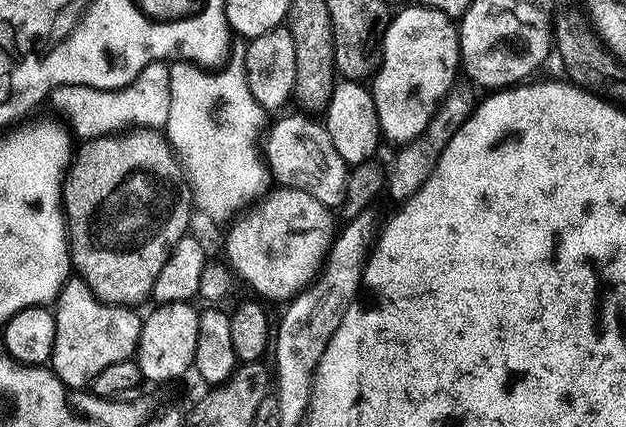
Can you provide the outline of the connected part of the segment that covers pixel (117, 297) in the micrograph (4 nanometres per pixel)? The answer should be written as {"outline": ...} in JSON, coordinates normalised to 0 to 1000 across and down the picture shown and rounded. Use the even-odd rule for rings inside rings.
{"outline":[[[209,297],[185,307],[173,316],[161,316],[152,326],[136,328],[133,344],[117,358],[115,379],[110,384],[109,407],[96,454],[99,494],[105,506],[105,564],[112,571],[112,614],[123,651],[131,653],[147,677],[150,693],[166,710],[190,714],[220,714],[232,700],[241,698],[240,679],[249,667],[249,649],[256,649],[256,630],[262,630],[262,611],[275,593],[281,564],[288,564],[305,539],[304,511],[313,504],[310,457],[305,447],[304,424],[294,398],[280,349],[257,304],[243,297]]]}

